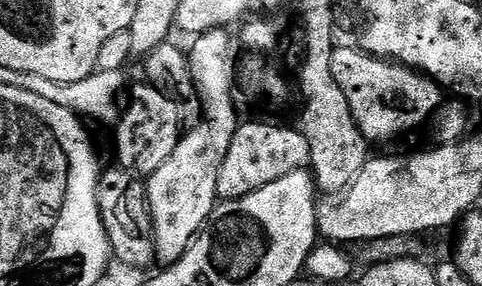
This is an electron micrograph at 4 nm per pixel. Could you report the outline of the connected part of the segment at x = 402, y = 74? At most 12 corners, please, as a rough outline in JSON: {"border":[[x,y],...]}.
{"border":[[359,47],[330,71],[369,143],[427,126],[441,86]]}

